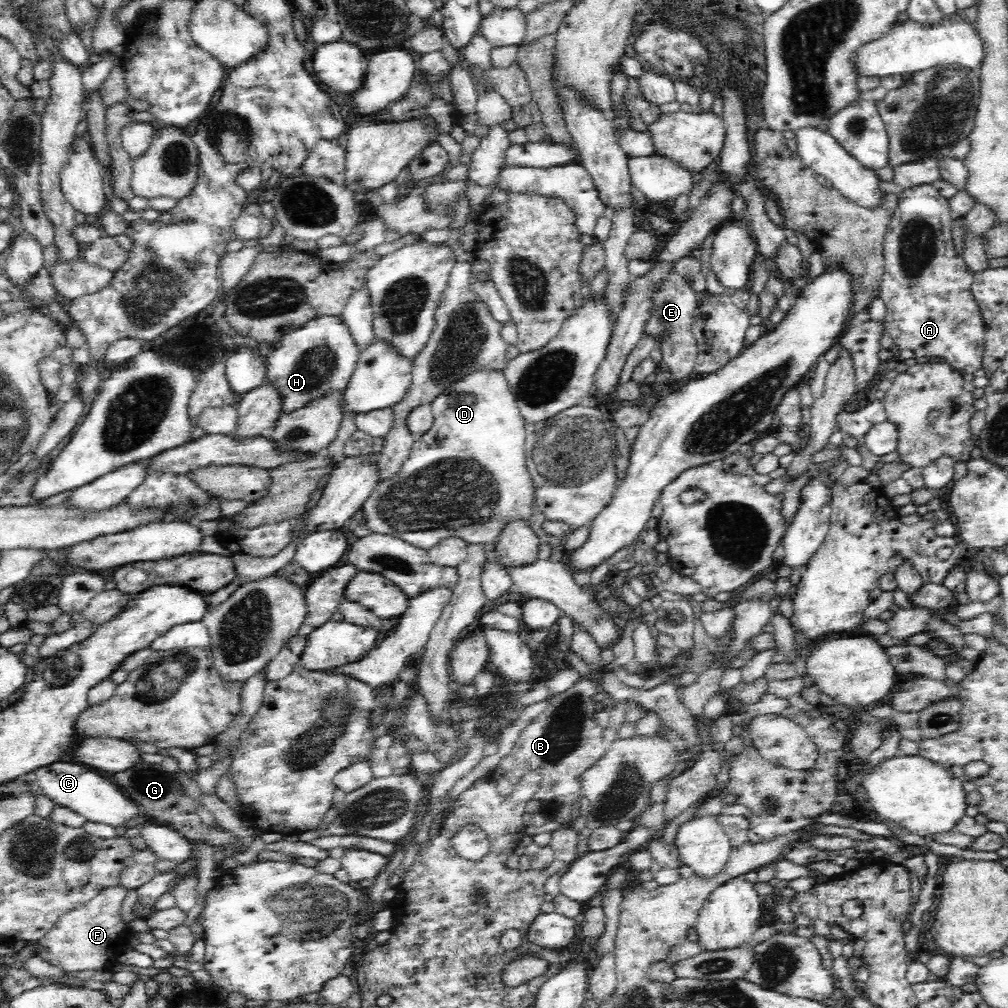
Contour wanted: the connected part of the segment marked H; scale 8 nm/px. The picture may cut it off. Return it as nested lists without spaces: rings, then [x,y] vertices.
[[[339,317],[311,320],[270,345],[272,352],[264,356],[263,362],[266,367],[264,383],[272,387],[278,395],[284,414],[303,409],[313,400],[342,393],[355,370],[360,354],[351,343],[351,336],[346,334],[346,327],[342,326]]]

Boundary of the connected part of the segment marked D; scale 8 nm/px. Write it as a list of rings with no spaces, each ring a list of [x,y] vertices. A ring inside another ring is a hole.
[[[475,366],[470,372],[466,372],[463,376],[460,376],[458,380],[452,380],[428,404],[433,412],[433,425],[425,435],[415,439],[412,452],[405,466],[402,467],[401,474],[396,479],[392,479],[392,482],[385,482],[384,484],[377,483],[370,497],[363,502],[363,510],[367,514],[367,525],[370,526],[371,532],[380,532],[395,536],[405,540],[408,544],[416,548],[429,551],[439,540],[442,540],[442,537],[449,537],[450,535],[458,536],[458,538],[465,540],[468,545],[480,544],[480,542],[484,544],[492,543],[496,540],[498,532],[502,530],[503,524],[506,524],[507,517],[512,512],[529,521],[534,506],[532,504],[534,503],[535,489],[530,478],[530,473],[528,473],[526,468],[526,429],[524,429],[524,422],[522,422],[522,417],[520,417],[518,412],[516,395],[511,391],[503,369],[490,368],[489,366]]]

